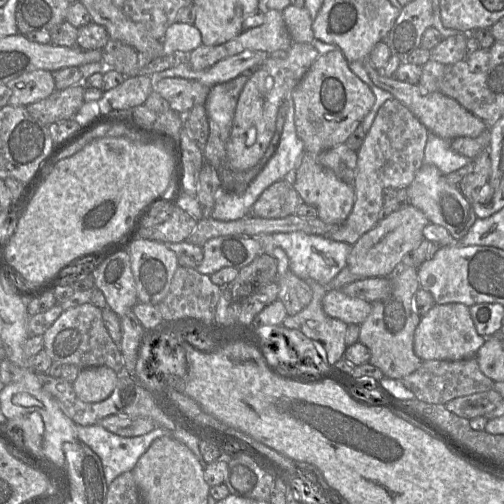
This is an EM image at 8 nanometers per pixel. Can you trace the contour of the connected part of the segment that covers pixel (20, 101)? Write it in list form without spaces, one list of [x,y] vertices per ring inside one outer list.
[[[34,70],[24,73],[7,83],[11,90],[8,104],[12,106],[26,106],[42,100],[55,90],[55,81],[52,72]]]

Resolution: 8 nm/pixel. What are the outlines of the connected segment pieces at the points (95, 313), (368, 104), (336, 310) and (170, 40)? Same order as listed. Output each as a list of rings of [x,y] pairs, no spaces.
[[[91,302],[78,305],[73,308],[64,310],[55,322],[43,334],[44,349],[53,361],[62,364],[74,364],[79,368],[90,366],[107,366],[115,372],[119,372],[124,367],[124,361],[120,347],[111,338],[102,318],[102,309],[98,308]]]
[[[339,48],[318,56],[292,96],[296,132],[308,154],[320,154],[345,143],[375,103],[372,90],[350,69]]]
[[[328,290],[322,300],[324,312],[346,324],[361,325],[372,310],[372,304],[353,298],[341,290]]]
[[[175,22],[162,40],[164,55],[188,55],[202,45],[202,36],[193,24]]]

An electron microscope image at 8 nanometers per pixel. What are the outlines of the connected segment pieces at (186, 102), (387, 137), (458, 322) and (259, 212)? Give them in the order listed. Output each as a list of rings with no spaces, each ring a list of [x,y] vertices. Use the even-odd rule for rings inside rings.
[[[162,78],[154,80],[152,91],[160,94],[170,105],[170,109],[186,115],[194,106],[204,105],[211,87],[198,80],[184,78]]]
[[[387,100],[378,110],[373,124],[359,149],[357,158],[357,173],[354,180],[355,202],[347,220],[335,231],[324,236],[335,241],[353,245],[363,234],[372,229],[383,217],[383,190],[388,187],[395,189],[407,188],[414,180],[417,172],[424,165],[424,150],[427,143],[428,129],[399,100]]]
[[[462,303],[435,304],[421,317],[414,333],[414,352],[422,361],[460,361],[476,357],[486,338],[479,335],[469,307]]]
[[[287,177],[269,186],[260,195],[247,216],[265,219],[285,218],[295,214],[303,203],[293,181]]]

